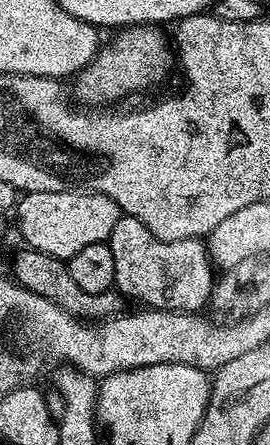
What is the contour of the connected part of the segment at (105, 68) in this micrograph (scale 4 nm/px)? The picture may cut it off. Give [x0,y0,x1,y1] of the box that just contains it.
[73,25,173,107]

